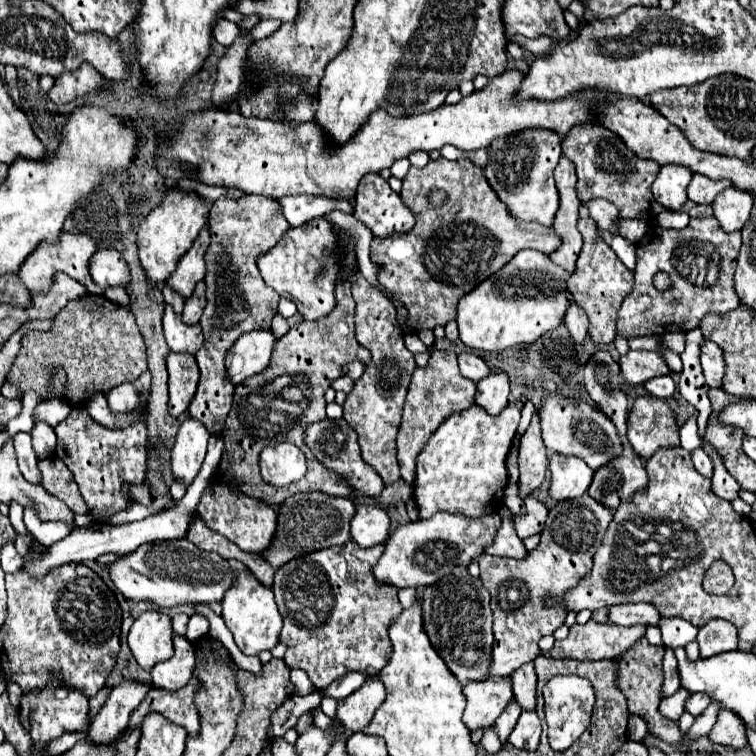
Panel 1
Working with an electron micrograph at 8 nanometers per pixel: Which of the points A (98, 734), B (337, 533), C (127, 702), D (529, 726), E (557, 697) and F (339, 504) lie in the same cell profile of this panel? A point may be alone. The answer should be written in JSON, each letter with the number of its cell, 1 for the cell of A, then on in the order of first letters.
{"A":1,"B":2,"C":1,"D":3,"E":4,"F":2}

